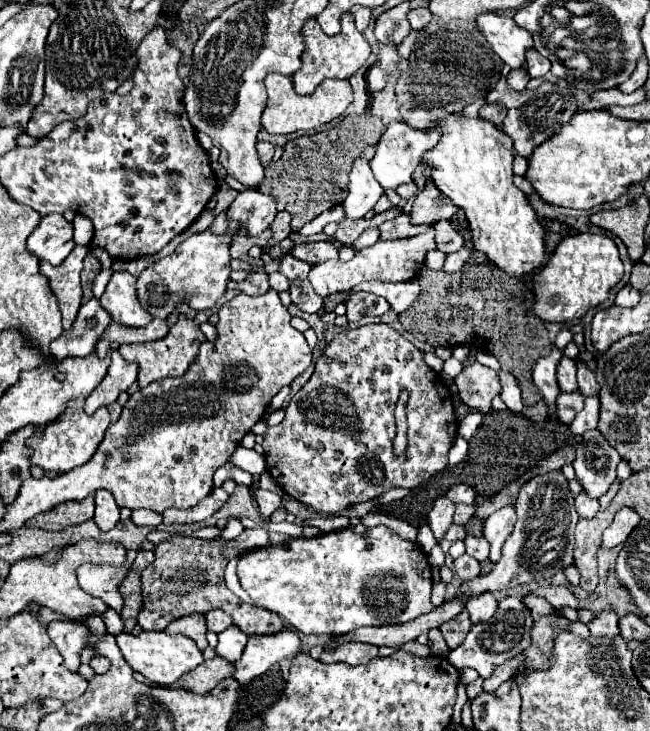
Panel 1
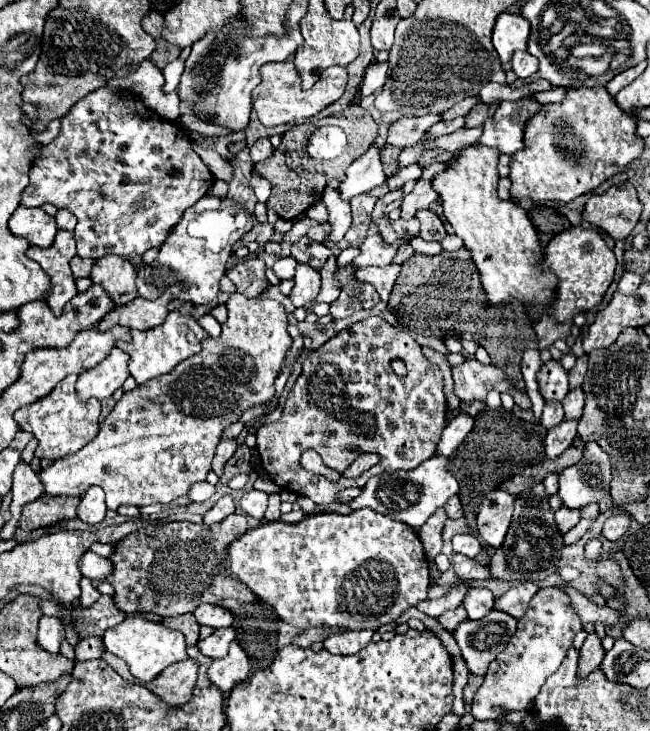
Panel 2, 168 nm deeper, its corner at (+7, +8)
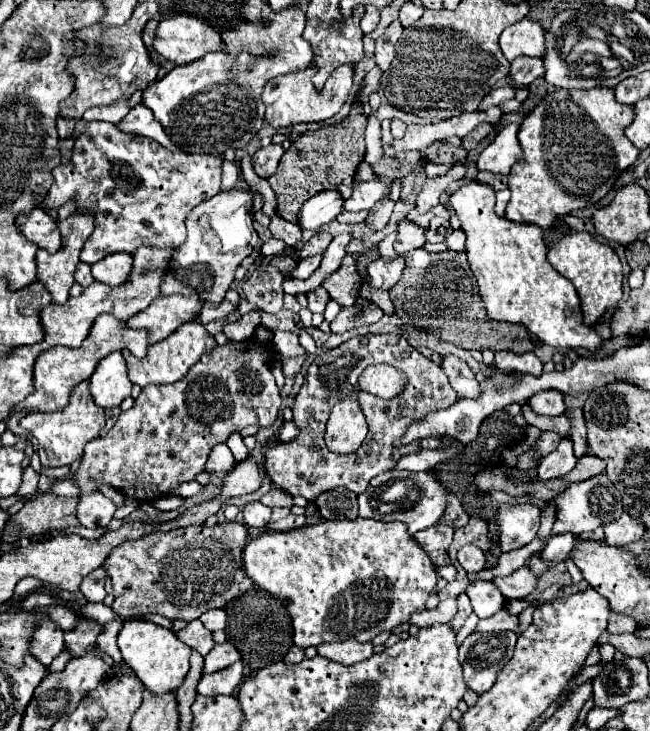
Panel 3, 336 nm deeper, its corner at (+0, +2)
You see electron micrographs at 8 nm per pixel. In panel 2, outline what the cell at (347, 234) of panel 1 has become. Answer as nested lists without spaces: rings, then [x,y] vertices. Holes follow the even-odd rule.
[[[320,223],[318,227],[314,227],[314,229],[310,229],[310,237],[312,239],[316,239],[316,241],[324,241],[324,239],[328,239],[330,237],[330,233],[332,233],[332,227],[330,227],[330,223]]]

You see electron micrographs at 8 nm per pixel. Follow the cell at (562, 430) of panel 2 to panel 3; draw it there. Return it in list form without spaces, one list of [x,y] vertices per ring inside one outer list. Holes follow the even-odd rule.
[[[563,439],[559,443],[559,447],[547,455],[547,459],[543,459],[537,467],[537,479],[539,481],[549,481],[549,479],[557,479],[567,475],[573,467],[575,467],[577,459],[573,455],[573,447],[571,447],[571,439]]]

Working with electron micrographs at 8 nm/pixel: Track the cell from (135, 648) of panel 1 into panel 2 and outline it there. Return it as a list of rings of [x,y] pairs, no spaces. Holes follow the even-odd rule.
[[[126,617],[124,623],[108,629],[104,633],[104,647],[106,651],[118,655],[120,659],[124,659],[130,667],[130,673],[140,679],[142,683],[152,681],[156,675],[160,675],[168,665],[186,659],[186,643],[184,643],[184,635],[180,631],[168,629],[162,623],[154,623],[148,621],[144,617]]]

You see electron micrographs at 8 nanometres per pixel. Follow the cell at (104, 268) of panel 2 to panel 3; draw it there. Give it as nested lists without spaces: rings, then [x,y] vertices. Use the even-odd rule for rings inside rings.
[[[127,251],[111,253],[105,259],[91,265],[91,271],[93,271],[95,281],[117,287],[119,283],[127,281],[127,275],[131,271],[131,255]]]

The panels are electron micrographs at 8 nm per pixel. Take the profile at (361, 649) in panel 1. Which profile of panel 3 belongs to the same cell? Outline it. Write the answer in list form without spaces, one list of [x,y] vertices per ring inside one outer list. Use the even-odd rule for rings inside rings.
[[[351,639],[335,641],[335,643],[321,643],[317,647],[317,653],[329,661],[339,663],[339,665],[351,665],[351,663],[371,657],[373,645],[371,643],[351,643]]]

